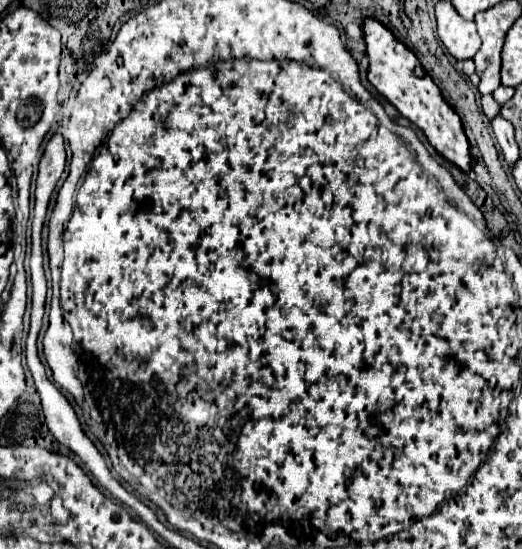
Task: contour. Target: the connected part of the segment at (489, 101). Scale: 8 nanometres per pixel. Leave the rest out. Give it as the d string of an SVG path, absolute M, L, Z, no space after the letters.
M482 95L482 111L486 113L486 117L488 117L490 121L498 115L500 107L498 107L498 103L494 101L494 97L492 97L492 95Z

